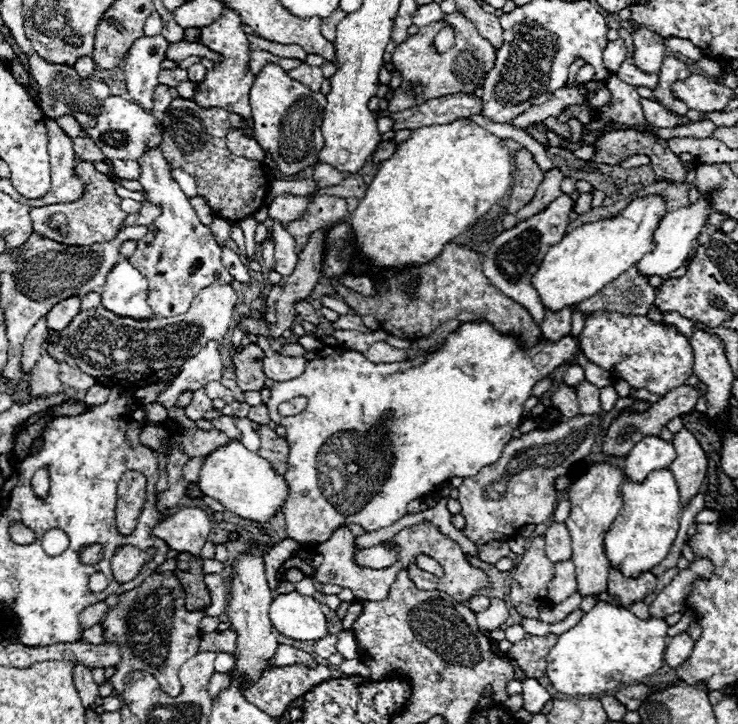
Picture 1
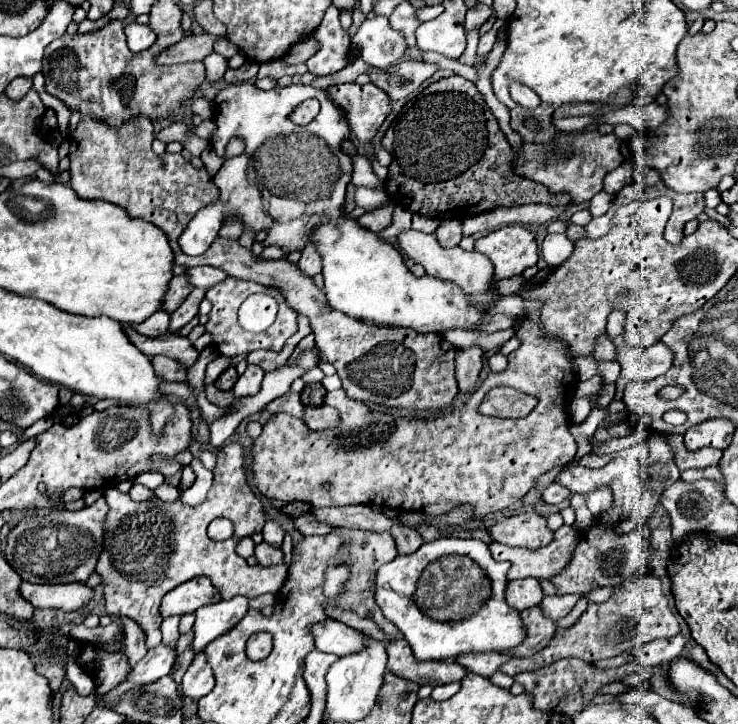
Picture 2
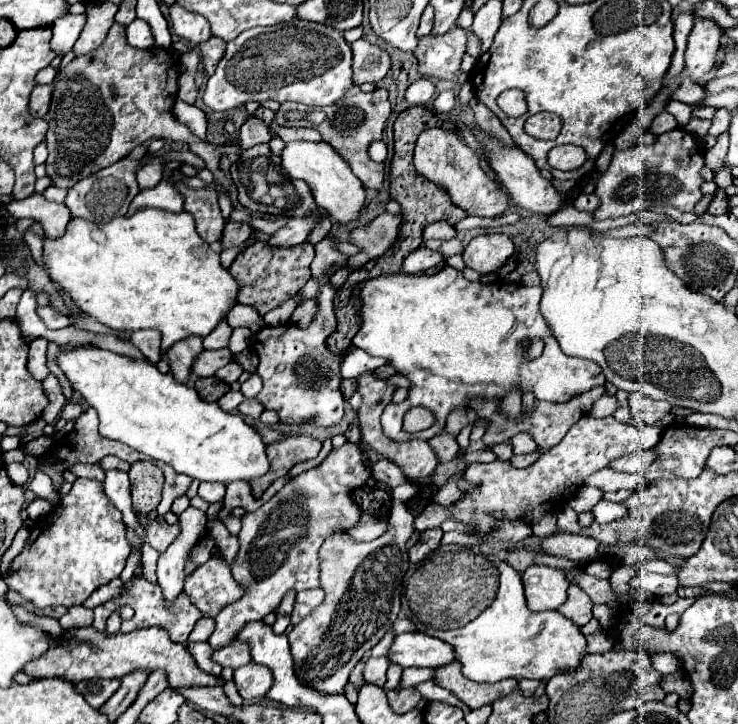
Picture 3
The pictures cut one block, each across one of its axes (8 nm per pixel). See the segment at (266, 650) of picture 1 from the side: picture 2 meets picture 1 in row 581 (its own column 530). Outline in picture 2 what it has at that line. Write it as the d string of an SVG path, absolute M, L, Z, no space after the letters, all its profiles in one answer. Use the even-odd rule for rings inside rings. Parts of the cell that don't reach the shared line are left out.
M502 226L476 240L476 250L490 258L494 278L510 278L522 274L526 268L536 266L538 246L534 234L524 226Z

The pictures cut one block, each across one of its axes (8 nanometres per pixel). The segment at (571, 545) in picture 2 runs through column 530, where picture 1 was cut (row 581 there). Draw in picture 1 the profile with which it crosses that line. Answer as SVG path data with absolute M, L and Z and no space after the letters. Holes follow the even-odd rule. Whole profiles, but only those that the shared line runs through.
M570 560L554 564L554 578L548 584L548 600L554 604L560 604L576 590L578 590L578 582L576 582L574 564Z

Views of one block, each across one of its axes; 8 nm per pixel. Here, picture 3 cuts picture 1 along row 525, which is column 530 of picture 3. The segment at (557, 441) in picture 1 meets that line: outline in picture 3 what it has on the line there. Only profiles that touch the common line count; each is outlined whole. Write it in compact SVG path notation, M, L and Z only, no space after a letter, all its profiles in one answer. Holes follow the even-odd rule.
M584 416L580 418L566 434L566 438L550 448L546 454L540 456L532 466L528 468L514 468L510 462L494 460L490 464L470 464L466 468L464 480L472 486L468 492L462 494L460 500L456 500L450 506L442 506L436 502L430 502L424 512L414 520L414 528L424 532L430 528L440 528L446 520L456 520L462 524L470 524L474 530L470 534L476 534L480 538L488 538L494 528L502 522L514 522L524 520L526 524L536 524L544 514L558 514L562 510L562 504L566 504L574 496L574 488L584 484L584 480L594 474L596 470L606 468L616 458L628 456L638 450L654 448L658 442L658 430L654 426L634 426L634 424L622 424L616 422L614 416L608 418L592 418Z

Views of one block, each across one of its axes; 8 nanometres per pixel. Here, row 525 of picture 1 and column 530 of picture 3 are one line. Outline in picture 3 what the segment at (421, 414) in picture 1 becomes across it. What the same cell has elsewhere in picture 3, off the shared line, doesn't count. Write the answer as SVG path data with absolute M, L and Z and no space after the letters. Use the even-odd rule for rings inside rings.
M446 266L436 274L384 274L378 278L372 278L372 282L366 282L362 290L362 328L352 338L354 346L366 350L370 356L380 356L388 360L390 366L396 368L398 374L406 376L410 380L408 398L394 406L386 406L382 414L382 428L384 434L392 440L430 440L440 430L444 430L446 416L454 412L456 408L466 408L470 400L502 400L510 394L512 388L518 388L522 394L532 392L536 400L546 402L566 402L576 394L582 394L594 386L604 386L606 378L596 366L596 362L584 360L584 358L572 358L566 356L552 332L548 330L540 310L538 302L542 296L540 286L524 286L524 284L480 284L480 282L468 282L462 272ZM534 338L540 338L544 342L544 352L540 358L528 360L528 348L522 346L522 342L532 342ZM412 406L424 406L436 414L436 424L430 430L424 430L420 434L408 434L402 430L402 416Z

